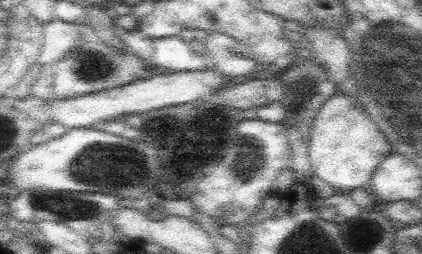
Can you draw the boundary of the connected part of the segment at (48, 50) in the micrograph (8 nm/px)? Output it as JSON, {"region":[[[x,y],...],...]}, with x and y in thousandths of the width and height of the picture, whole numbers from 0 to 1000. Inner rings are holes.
{"region":[[[126,75],[107,98],[107,146],[92,213],[92,248],[126,248],[145,240],[149,220],[178,193],[178,169],[192,154],[182,98],[164,98],[145,75]]]}

